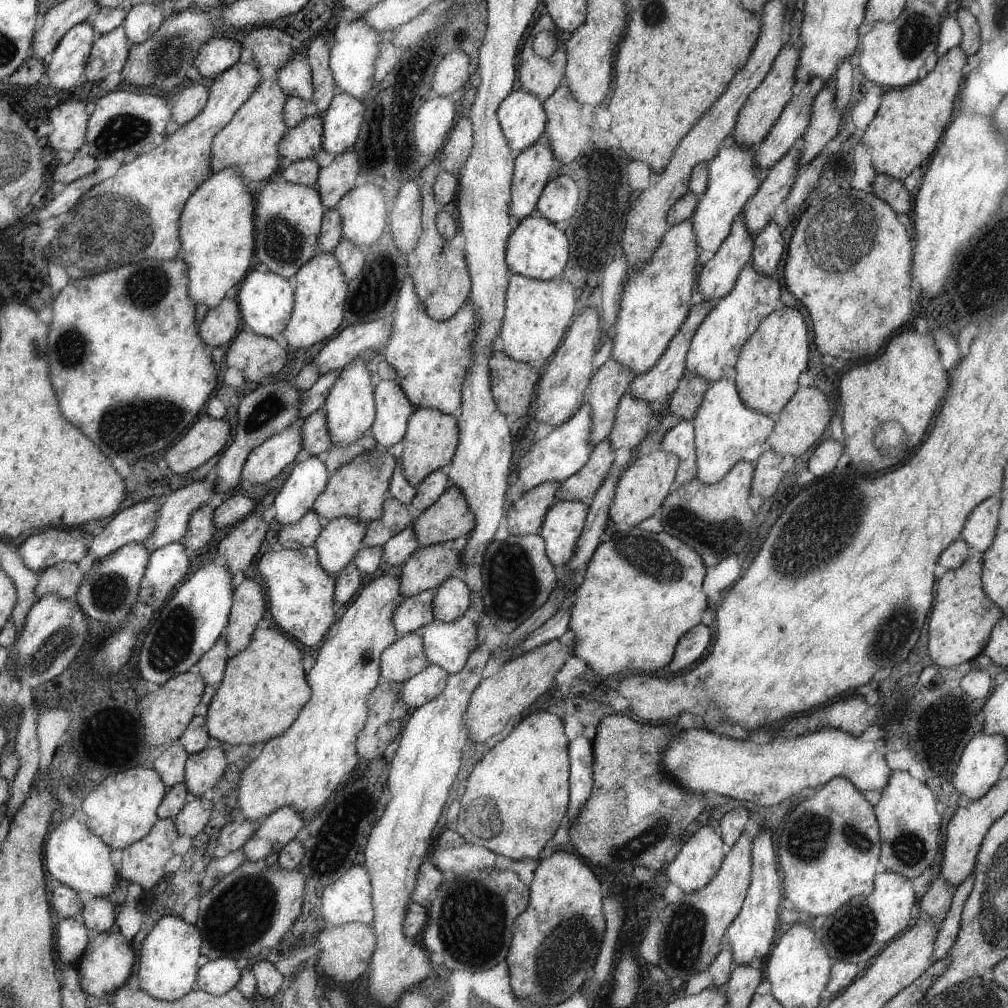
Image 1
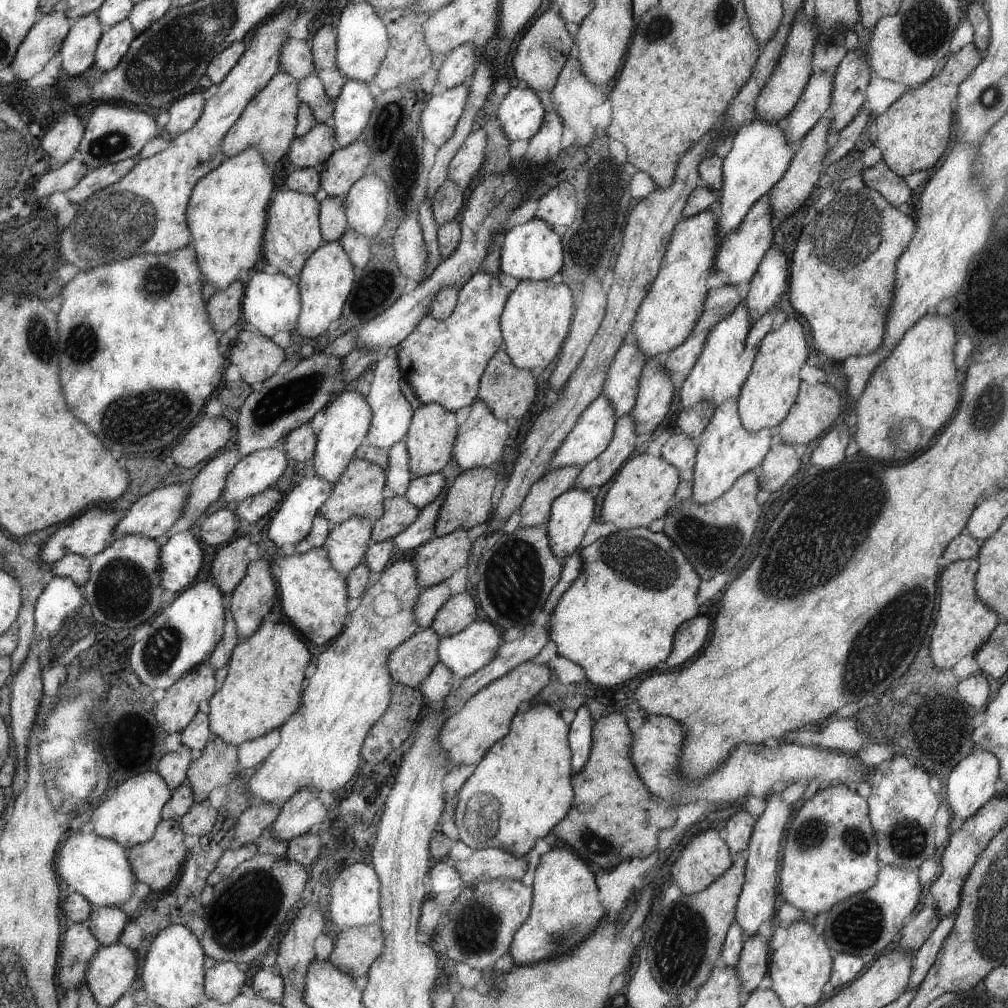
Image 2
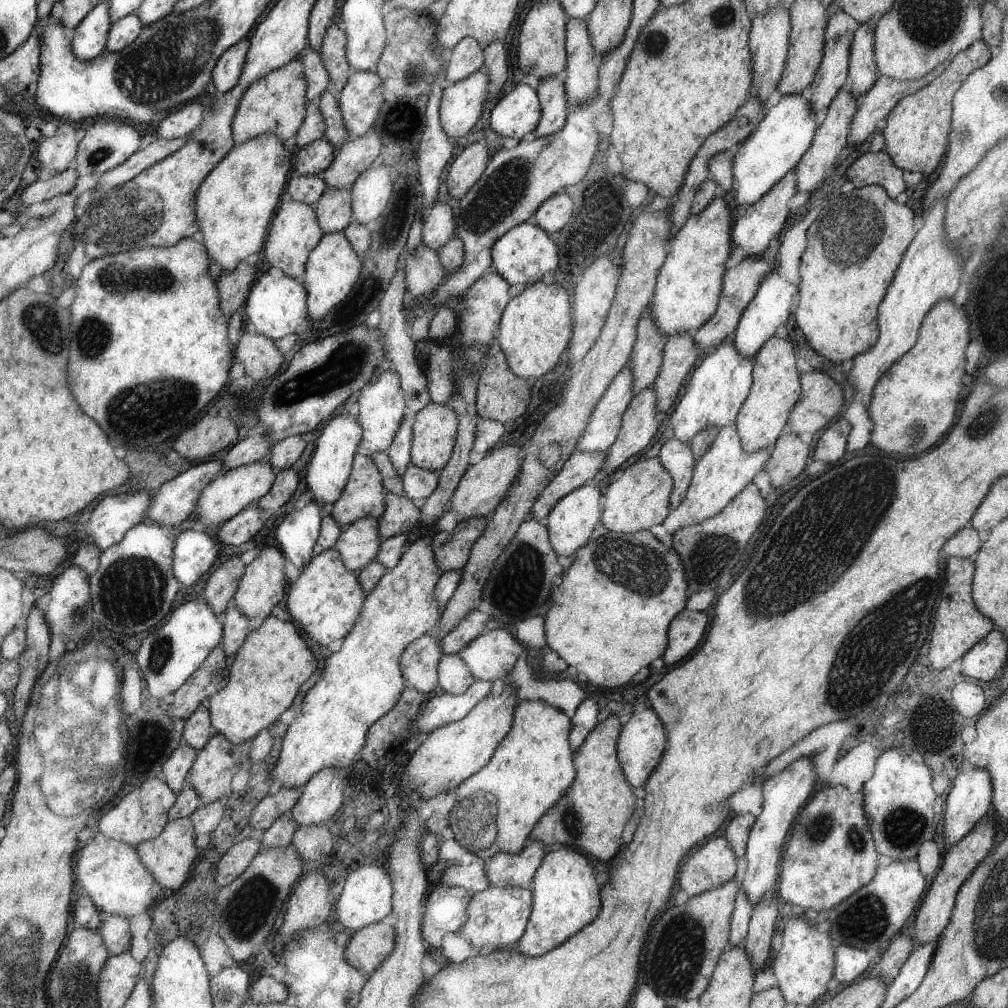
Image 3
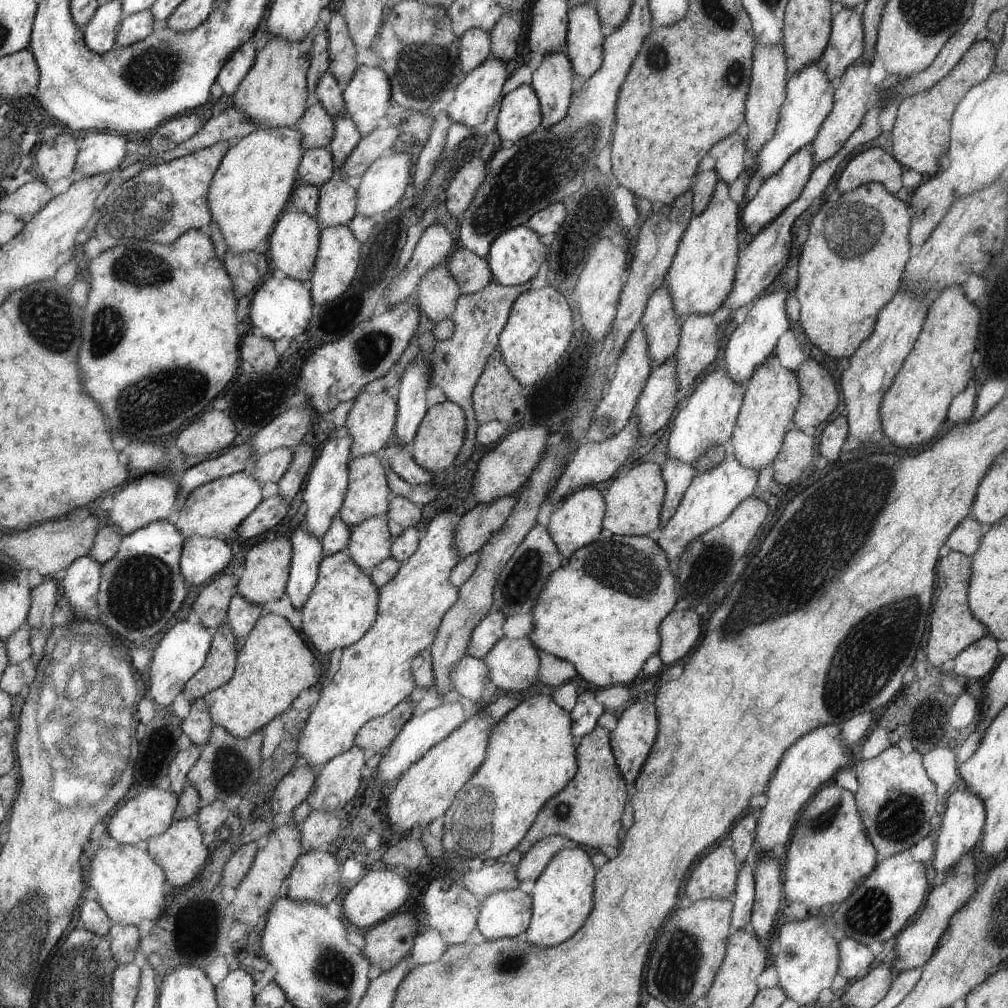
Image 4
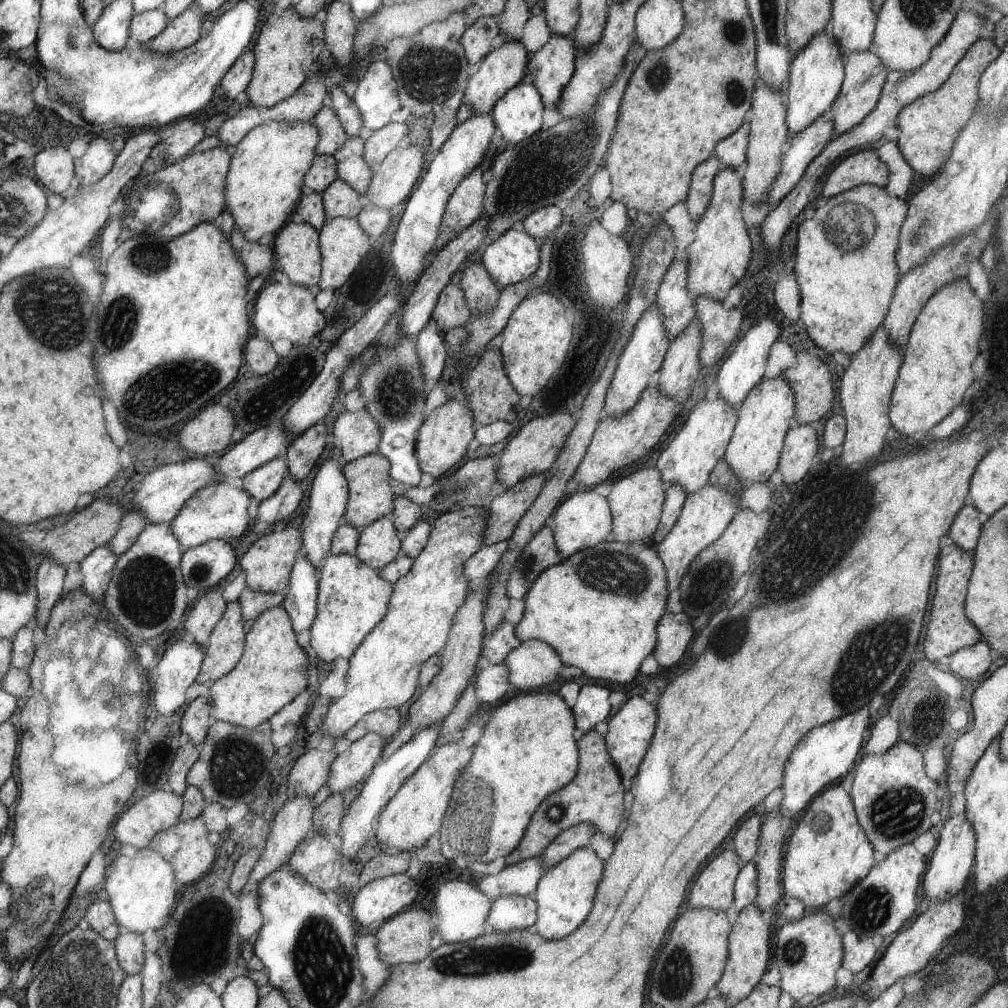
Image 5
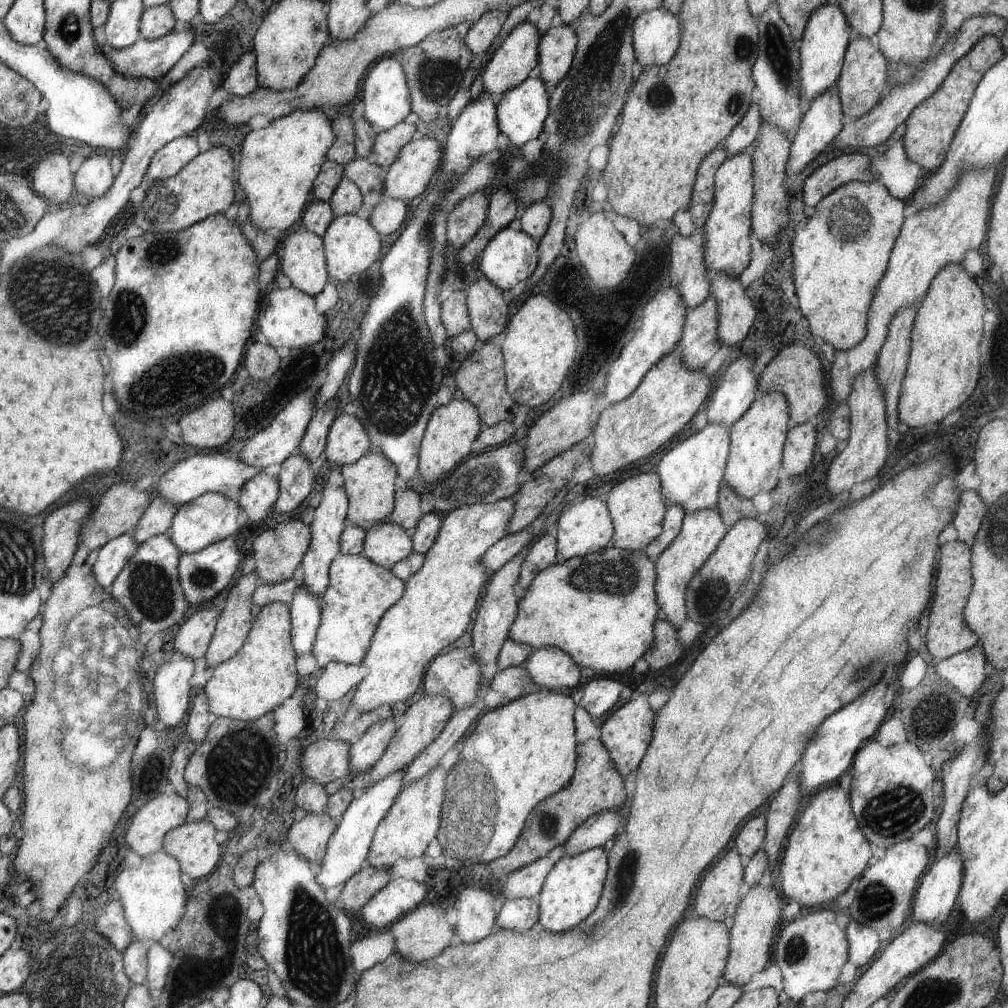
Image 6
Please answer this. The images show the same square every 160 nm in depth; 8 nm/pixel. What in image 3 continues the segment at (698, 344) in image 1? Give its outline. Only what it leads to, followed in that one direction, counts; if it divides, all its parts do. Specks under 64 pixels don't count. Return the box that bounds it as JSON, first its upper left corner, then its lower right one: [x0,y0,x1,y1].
[671,342,755,444]

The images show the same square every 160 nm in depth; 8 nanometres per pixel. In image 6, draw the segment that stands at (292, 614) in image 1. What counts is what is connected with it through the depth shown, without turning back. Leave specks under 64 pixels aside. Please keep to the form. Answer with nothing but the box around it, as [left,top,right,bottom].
[311,554,406,668]

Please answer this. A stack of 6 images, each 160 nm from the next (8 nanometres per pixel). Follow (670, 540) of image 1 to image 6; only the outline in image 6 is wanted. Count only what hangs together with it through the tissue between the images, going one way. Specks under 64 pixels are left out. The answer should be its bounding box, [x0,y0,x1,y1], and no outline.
[509,546,685,676]

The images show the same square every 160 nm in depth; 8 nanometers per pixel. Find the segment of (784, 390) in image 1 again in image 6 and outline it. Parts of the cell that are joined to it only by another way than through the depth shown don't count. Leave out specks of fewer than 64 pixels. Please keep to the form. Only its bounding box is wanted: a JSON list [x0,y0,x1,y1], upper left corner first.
[724,393,792,499]

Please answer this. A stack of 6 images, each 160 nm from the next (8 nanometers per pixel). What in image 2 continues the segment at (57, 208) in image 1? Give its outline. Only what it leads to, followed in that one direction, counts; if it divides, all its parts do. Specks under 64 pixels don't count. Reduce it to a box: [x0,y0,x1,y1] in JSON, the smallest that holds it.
[66,157,138,205]

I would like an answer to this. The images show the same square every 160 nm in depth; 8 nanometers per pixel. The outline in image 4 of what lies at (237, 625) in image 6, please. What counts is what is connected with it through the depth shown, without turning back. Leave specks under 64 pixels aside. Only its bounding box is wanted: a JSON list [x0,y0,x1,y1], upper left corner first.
[184,622,238,704]

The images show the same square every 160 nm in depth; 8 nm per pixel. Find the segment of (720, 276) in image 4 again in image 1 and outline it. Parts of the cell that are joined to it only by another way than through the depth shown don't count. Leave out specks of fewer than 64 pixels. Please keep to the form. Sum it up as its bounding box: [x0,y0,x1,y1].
[610,191,701,374]

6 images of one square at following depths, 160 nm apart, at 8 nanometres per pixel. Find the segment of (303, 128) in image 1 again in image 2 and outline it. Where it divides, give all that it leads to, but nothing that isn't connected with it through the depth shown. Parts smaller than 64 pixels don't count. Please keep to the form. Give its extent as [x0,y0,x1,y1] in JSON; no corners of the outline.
[288,123,336,168]

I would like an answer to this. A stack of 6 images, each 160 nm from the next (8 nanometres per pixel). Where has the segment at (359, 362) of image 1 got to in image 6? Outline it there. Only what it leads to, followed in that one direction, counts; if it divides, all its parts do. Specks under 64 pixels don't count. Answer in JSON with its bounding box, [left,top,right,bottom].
[302,484,350,601]

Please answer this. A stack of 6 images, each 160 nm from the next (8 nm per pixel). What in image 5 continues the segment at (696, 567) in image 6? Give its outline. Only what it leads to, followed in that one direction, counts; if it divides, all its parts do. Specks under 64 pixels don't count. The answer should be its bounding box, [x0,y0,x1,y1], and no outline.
[658,484,741,590]

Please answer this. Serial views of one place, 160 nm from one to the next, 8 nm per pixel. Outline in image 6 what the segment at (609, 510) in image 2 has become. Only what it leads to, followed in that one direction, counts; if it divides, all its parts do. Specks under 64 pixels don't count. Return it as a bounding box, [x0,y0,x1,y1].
[606,470,667,551]

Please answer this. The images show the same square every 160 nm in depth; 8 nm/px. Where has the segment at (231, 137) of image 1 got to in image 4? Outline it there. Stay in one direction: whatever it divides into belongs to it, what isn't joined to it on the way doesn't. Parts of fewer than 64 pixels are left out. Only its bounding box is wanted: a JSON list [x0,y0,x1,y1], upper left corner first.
[233,37,314,127]

